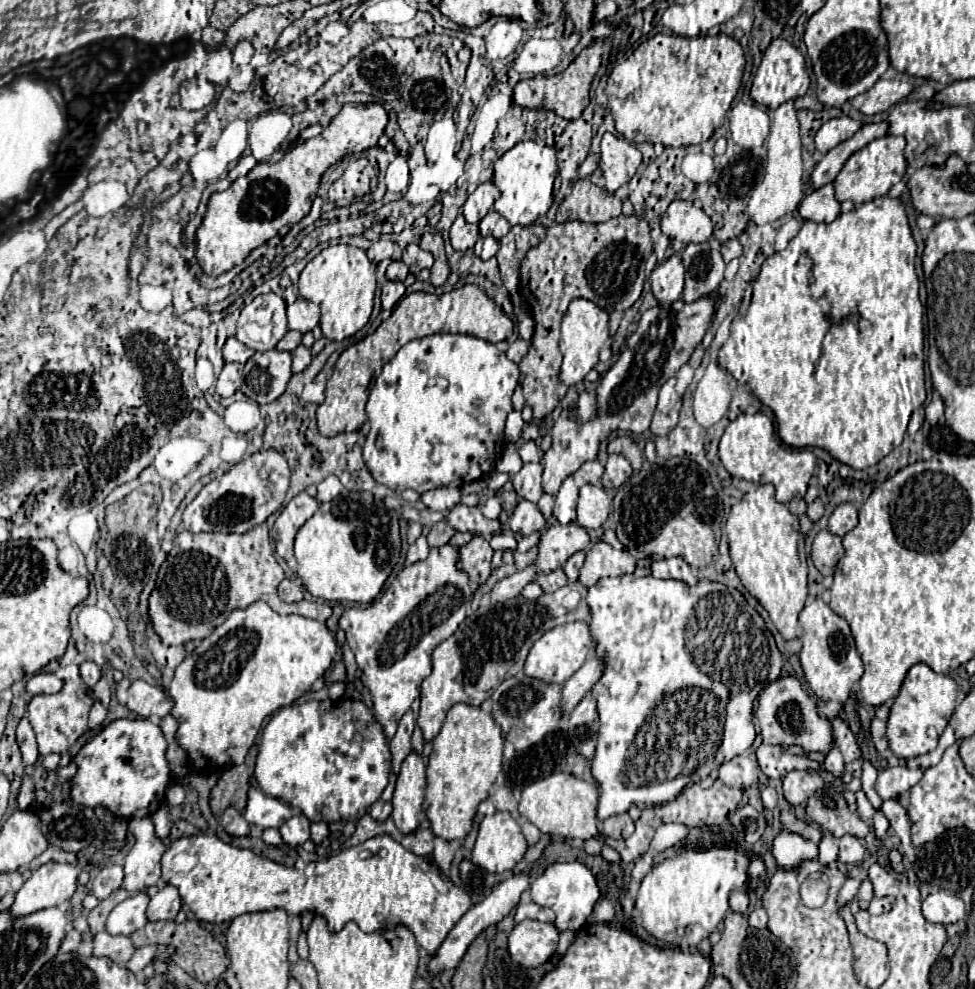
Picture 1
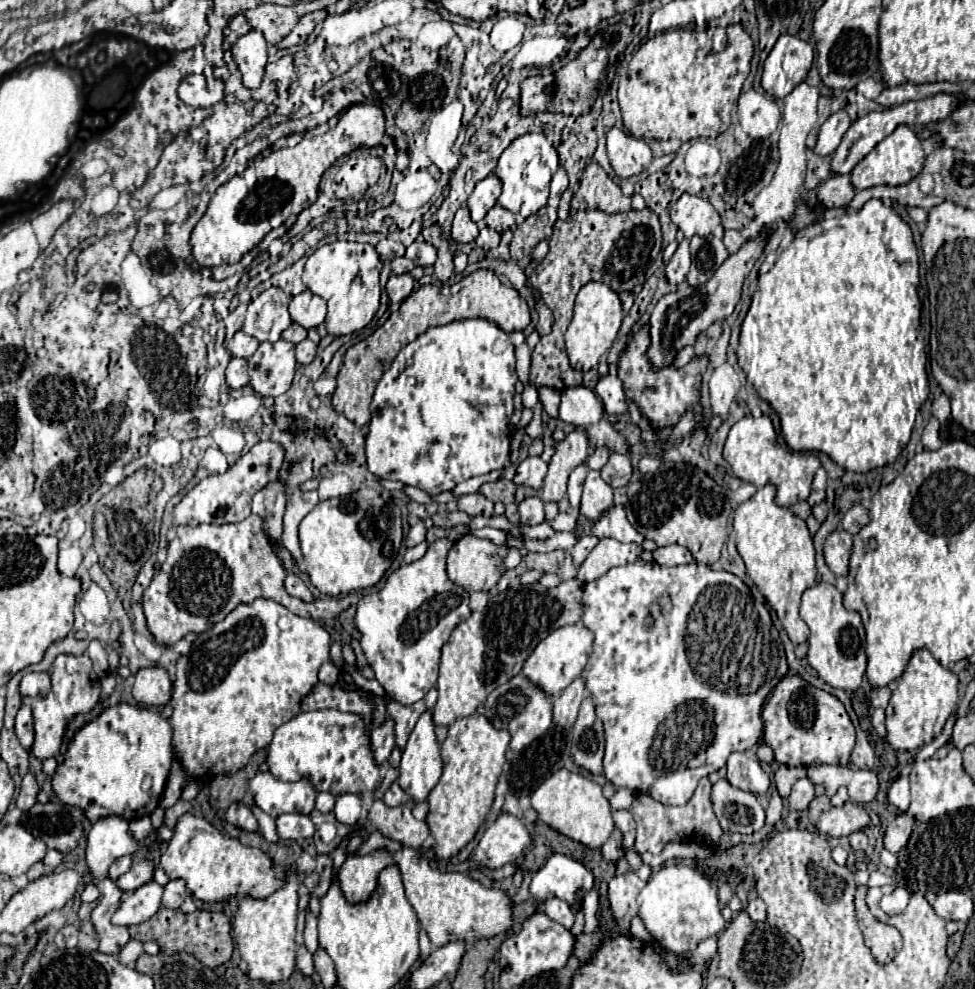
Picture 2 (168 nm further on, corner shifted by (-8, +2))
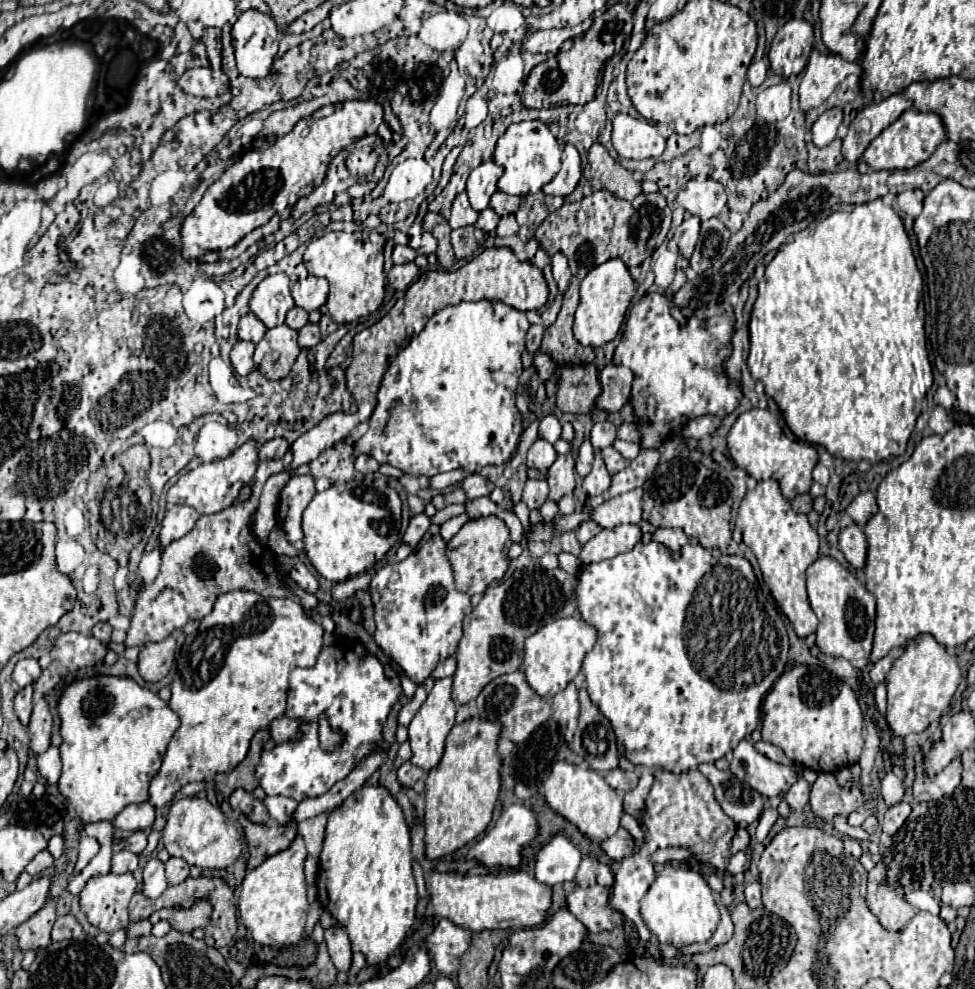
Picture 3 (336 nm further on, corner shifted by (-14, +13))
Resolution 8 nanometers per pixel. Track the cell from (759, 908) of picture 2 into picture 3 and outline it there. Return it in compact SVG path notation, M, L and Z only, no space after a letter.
M755 881L755 883L749 883L745 885L745 903L755 909L761 905L761 885Z

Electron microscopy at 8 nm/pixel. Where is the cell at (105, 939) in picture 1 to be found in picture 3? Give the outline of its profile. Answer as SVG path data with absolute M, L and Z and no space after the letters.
M131 873L95 875L83 887L79 905L91 925L105 933L113 933L127 927L127 905L135 891L137 881Z

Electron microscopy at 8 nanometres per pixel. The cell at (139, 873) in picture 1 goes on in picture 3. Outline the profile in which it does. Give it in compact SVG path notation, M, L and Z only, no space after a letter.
M127 849L117 851L111 859L111 873L133 873L139 865L139 857Z

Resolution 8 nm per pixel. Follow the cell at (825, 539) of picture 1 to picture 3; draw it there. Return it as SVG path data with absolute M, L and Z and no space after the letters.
M851 525L839 533L839 549L843 551L845 559L855 567L863 569L867 561L867 539L865 533L857 527Z

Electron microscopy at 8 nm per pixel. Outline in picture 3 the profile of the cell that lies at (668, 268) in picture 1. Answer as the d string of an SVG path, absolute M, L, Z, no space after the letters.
M687 215L685 221L679 225L679 229L675 231L675 241L677 241L677 245L679 245L679 253L681 253L685 259L691 257L697 239L699 239L699 217Z

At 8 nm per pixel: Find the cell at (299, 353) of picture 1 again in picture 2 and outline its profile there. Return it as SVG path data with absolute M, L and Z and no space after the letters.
M309 338L297 344L297 364L301 364L301 366L311 364L315 354L317 354L317 344L313 344Z

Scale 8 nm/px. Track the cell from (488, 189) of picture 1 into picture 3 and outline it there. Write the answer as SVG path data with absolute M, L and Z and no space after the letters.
M493 161L481 163L471 171L467 179L467 195L475 211L483 211L489 205L489 199L497 191L497 181L501 175L503 175L503 169Z

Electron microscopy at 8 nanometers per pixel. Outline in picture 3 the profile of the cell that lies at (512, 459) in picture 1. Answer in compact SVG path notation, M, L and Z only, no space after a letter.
M545 415L539 423L539 437L547 439L549 443L555 443L561 437L561 423L555 415Z

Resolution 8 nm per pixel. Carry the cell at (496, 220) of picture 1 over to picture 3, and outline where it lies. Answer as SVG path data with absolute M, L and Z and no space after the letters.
M497 191L493 197L491 197L491 203L489 207L501 215L509 215L509 213L515 213L519 209L519 197L515 195L507 195L503 191Z

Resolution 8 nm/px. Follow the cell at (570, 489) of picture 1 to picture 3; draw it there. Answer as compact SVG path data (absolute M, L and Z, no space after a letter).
M585 439L579 449L577 449L577 459L575 459L575 469L581 477L585 477L589 471L591 471L591 465L593 465L593 447L591 447L591 441Z

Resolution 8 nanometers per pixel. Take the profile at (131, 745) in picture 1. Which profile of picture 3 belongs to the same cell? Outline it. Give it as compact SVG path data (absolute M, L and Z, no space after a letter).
M93 675L75 679L61 689L57 701L57 713L61 719L61 761L63 773L59 779L59 791L75 807L77 817L83 823L111 821L125 805L143 803L149 797L149 781L159 771L167 743L179 727L179 715L157 693L141 687L131 677Z

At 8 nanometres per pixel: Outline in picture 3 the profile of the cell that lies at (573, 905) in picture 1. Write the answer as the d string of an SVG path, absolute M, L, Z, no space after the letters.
M555 835L535 857L535 877L547 885L573 881L579 863L579 849L565 835Z

